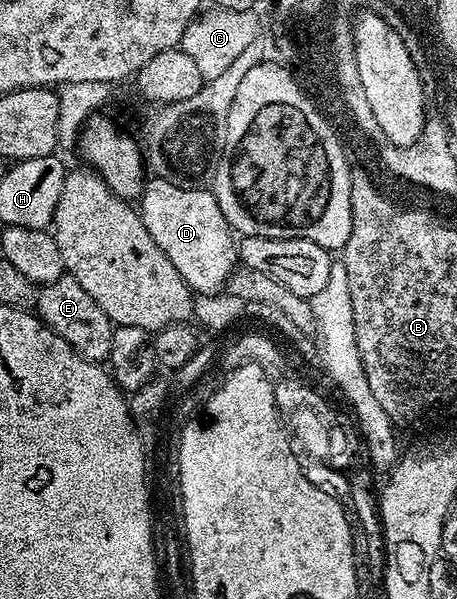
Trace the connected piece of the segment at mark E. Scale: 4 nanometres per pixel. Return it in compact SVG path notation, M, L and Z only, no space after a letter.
M69 274L61 276L56 282L43 284L38 289L38 306L36 315L43 324L47 324L53 332L60 334L64 342L68 342L86 360L106 362L110 359L112 350L112 334L115 324L110 321L108 314L92 302L91 296Z

